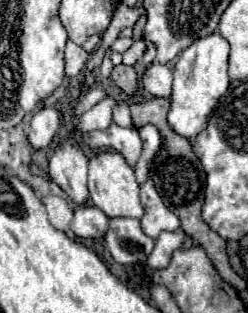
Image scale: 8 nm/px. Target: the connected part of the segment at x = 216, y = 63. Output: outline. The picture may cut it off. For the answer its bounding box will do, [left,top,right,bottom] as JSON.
[168,34,230,140]

